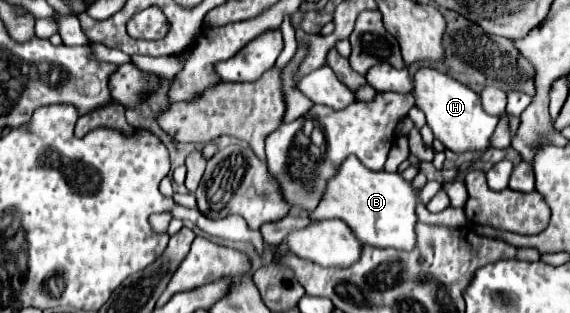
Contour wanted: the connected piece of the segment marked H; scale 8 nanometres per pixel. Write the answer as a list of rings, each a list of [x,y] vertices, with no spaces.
[[[420,69],[414,75],[412,95],[416,97],[416,105],[426,113],[426,123],[434,131],[434,137],[440,139],[446,149],[454,153],[484,153],[490,149],[490,137],[496,129],[496,117],[488,115],[482,109],[480,95],[476,95],[472,89],[436,69]]]

